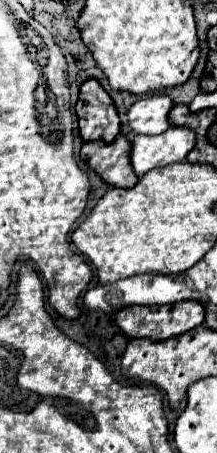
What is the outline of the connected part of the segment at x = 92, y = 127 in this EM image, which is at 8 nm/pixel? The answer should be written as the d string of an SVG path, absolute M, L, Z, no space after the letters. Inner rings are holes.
M95 78L83 82L81 86L77 116L79 132L85 142L89 140L111 142L121 130L121 120L113 104L113 98L103 90L99 80Z

